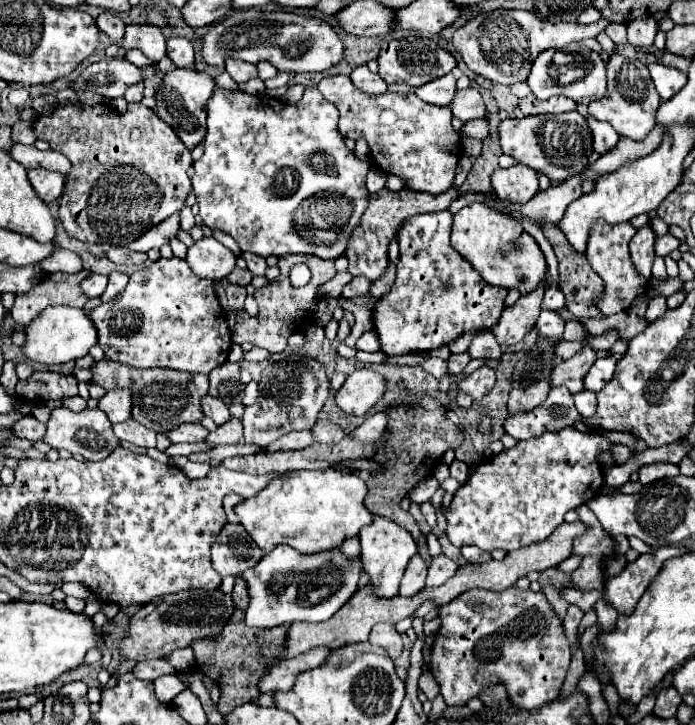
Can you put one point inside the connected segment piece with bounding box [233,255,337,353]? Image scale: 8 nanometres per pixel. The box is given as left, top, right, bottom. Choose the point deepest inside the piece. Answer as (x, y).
(281, 307)

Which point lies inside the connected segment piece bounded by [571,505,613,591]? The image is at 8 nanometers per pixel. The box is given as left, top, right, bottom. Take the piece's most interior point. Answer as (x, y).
(595, 545)

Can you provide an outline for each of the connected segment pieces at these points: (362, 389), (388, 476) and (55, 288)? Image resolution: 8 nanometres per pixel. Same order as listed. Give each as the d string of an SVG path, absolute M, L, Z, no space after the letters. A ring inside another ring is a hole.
M361 367L347 377L343 387L337 391L335 401L345 413L365 415L385 395L385 389L387 381L383 375Z
M419 397L419 403L415 407L397 405L397 407L389 407L387 411L389 411L387 429L391 431L391 439L375 455L375 459L383 461L387 465L387 469L383 473L373 473L371 479L367 481L369 493L367 493L365 505L373 515L387 517L387 519L395 521L397 525L401 525L403 529L407 529L415 537L415 543L419 545L417 553L427 561L427 565L431 565L431 555L427 551L427 537L419 531L417 521L413 521L413 517L407 511L399 509L399 501L403 497L407 497L409 491L421 479L427 479L431 475L431 467L439 461L439 457L447 449L457 449L461 443L455 437L455 427L451 427L451 423L445 423L447 409L439 403L439 399Z
M87 271L69 275L69 273L51 273L39 285L35 285L29 293L17 295L15 305L11 309L11 317L19 325L31 323L35 315L51 305L67 305L84 309L88 298L81 293L79 283L89 277Z

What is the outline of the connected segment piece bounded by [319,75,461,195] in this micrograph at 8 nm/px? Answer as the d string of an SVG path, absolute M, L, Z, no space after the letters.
M347 75L323 77L319 91L341 113L339 133L349 139L365 139L371 163L379 171L401 177L407 189L421 193L439 195L453 187L461 137L451 125L453 113L449 107L425 103L415 93L387 91L383 95L369 95L355 89Z

